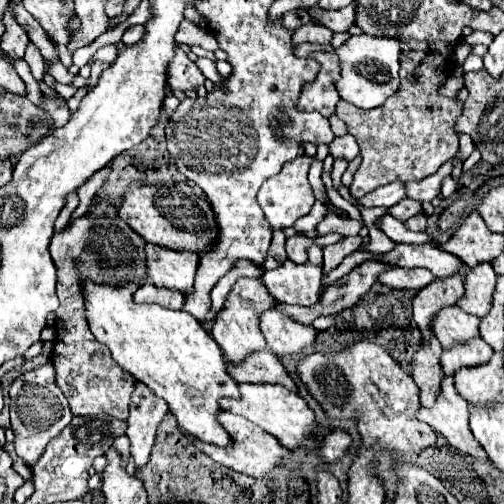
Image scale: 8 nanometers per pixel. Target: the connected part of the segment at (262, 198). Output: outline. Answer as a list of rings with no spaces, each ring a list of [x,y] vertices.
[[[298,156],[298,158],[290,160],[288,164],[284,164],[282,170],[276,176],[268,178],[260,186],[256,200],[258,200],[258,204],[264,212],[264,218],[268,220],[268,224],[273,231],[292,227],[299,218],[310,212],[316,198],[312,194],[310,182],[308,182],[308,168],[310,168],[310,158],[308,156]]]

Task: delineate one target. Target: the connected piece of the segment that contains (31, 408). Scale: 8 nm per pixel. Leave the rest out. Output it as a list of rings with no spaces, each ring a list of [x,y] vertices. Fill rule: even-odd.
[[[46,364],[36,370],[30,370],[14,380],[10,386],[10,420],[12,420],[12,430],[14,430],[14,448],[16,454],[26,462],[26,466],[36,464],[44,450],[46,444],[58,436],[72,420],[72,412],[68,408],[66,398],[58,390],[54,382],[54,366]]]

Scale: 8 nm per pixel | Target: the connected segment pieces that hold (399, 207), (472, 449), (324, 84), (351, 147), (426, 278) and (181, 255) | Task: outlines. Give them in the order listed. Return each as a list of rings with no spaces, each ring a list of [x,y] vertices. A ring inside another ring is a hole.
[[[404,198],[404,200],[400,200],[396,206],[392,206],[390,208],[390,214],[394,216],[394,218],[398,218],[398,220],[408,220],[410,216],[416,216],[416,214],[420,214],[422,212],[422,202],[418,202],[418,200],[410,200],[410,198]]]
[[[450,376],[442,380],[442,392],[436,398],[436,404],[432,408],[420,408],[418,414],[418,420],[430,424],[436,432],[440,432],[456,452],[486,462],[488,454],[474,440],[468,418],[468,404],[454,392],[454,378]]]
[[[312,52],[312,60],[320,64],[320,72],[312,82],[306,82],[296,108],[300,112],[334,112],[336,102],[340,100],[336,80],[340,78],[340,60],[336,52]]]
[[[342,136],[342,138],[334,138],[330,142],[330,154],[334,158],[344,158],[346,162],[354,160],[358,156],[358,144],[354,140],[354,136]]]
[[[394,268],[394,270],[386,270],[384,274],[380,274],[378,278],[382,284],[390,286],[390,288],[414,288],[420,290],[424,286],[428,286],[434,280],[434,274],[430,270],[424,268]]]
[[[146,246],[148,276],[154,286],[174,288],[184,296],[194,290],[194,278],[198,272],[198,254],[194,252],[174,252],[168,248]]]

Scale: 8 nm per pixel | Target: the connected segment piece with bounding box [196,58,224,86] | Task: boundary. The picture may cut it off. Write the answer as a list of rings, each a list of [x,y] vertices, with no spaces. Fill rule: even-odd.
[[[200,58],[196,64],[198,64],[198,68],[202,68],[202,74],[214,82],[214,86],[224,86],[224,78],[222,78],[222,74],[216,70],[216,64],[214,64],[212,60]]]

